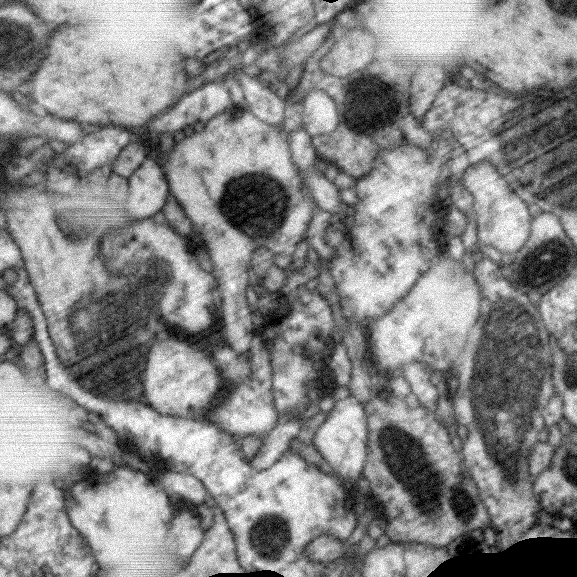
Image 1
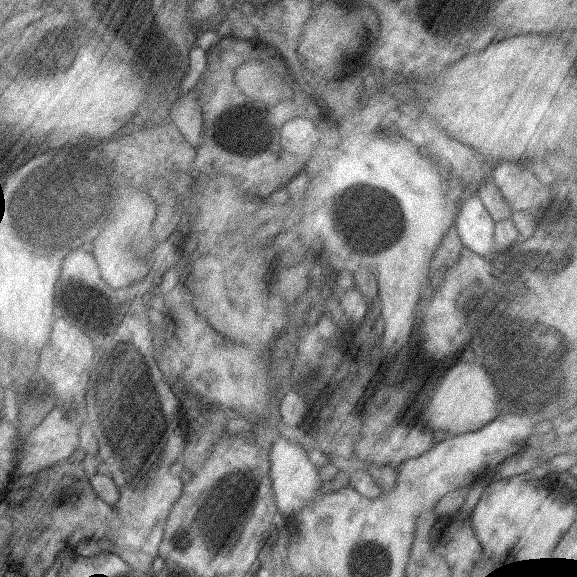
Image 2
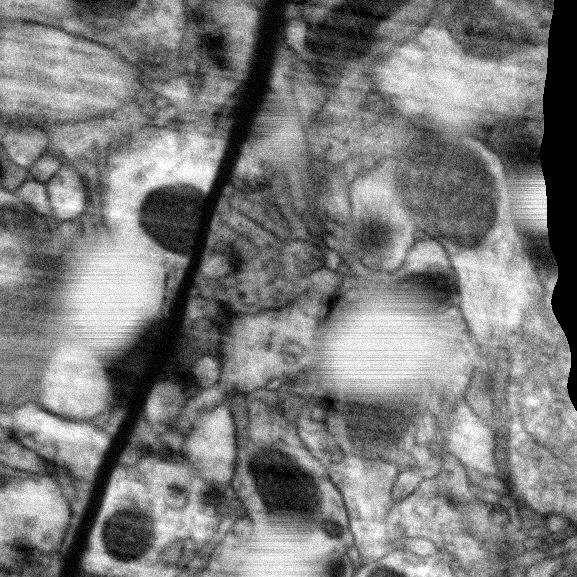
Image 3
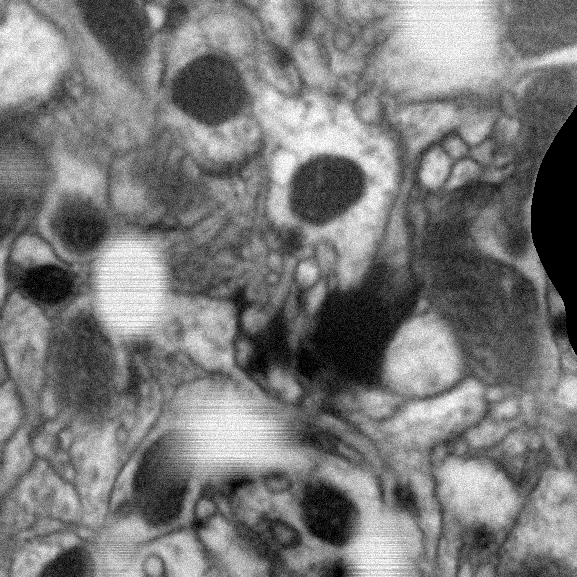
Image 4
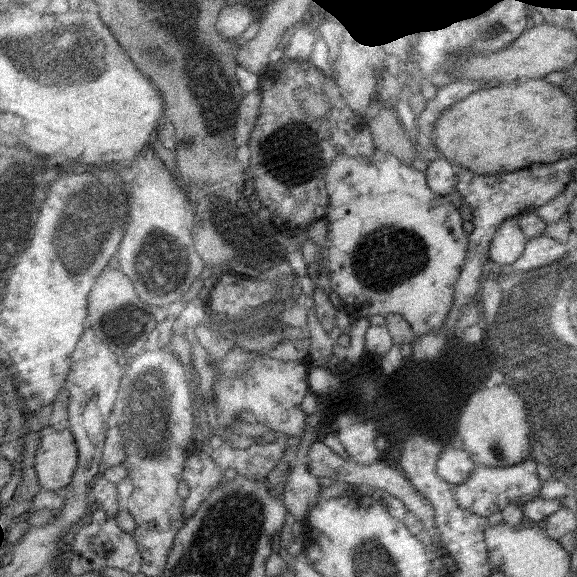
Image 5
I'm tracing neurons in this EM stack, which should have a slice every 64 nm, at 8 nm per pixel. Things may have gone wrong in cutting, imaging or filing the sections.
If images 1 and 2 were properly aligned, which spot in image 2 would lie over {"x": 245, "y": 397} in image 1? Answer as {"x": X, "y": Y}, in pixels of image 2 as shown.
{"x": 390, "y": 429}

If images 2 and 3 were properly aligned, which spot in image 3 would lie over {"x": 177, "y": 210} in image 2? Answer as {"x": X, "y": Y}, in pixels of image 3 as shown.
{"x": 327, "y": 195}

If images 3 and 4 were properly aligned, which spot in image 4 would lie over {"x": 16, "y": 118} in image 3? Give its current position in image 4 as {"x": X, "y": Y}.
{"x": 481, "y": 99}

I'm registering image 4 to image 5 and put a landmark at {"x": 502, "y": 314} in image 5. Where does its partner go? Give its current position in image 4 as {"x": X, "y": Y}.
{"x": 430, "y": 236}

